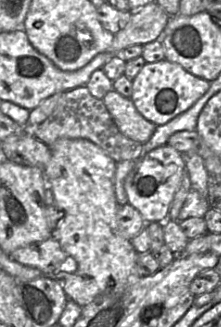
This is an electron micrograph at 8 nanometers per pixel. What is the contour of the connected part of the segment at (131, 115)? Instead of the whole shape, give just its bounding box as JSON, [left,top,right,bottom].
[102,89,157,144]

